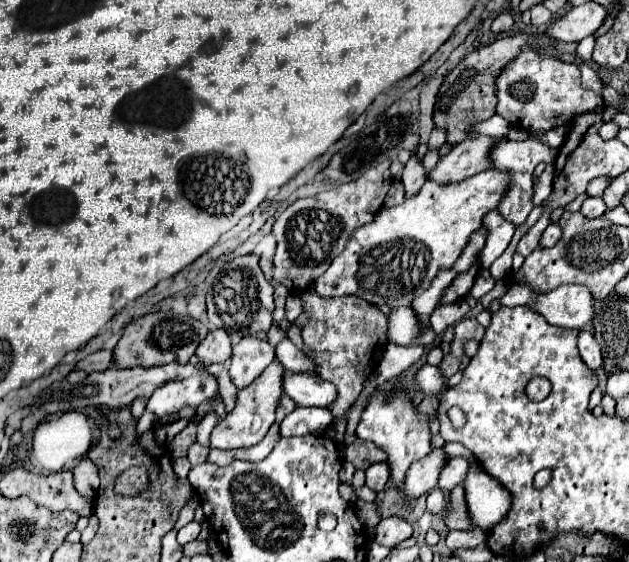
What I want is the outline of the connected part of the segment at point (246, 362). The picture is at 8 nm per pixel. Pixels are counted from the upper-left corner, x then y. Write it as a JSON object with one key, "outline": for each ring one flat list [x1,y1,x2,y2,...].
{"outline":[[245,336,233,346,231,380,241,390,247,388,275,360,275,348,267,340]]}

